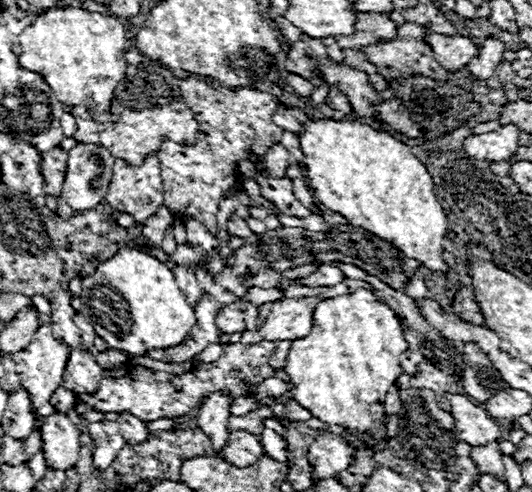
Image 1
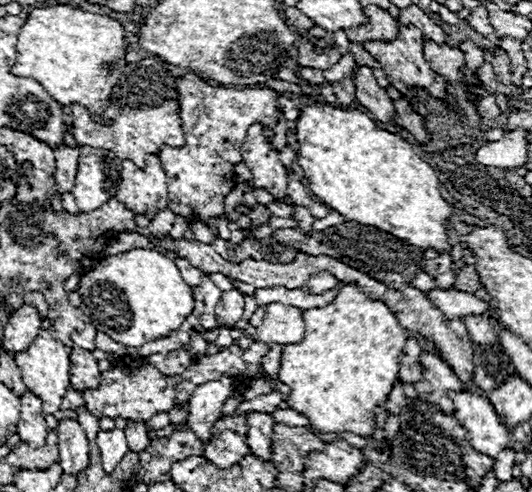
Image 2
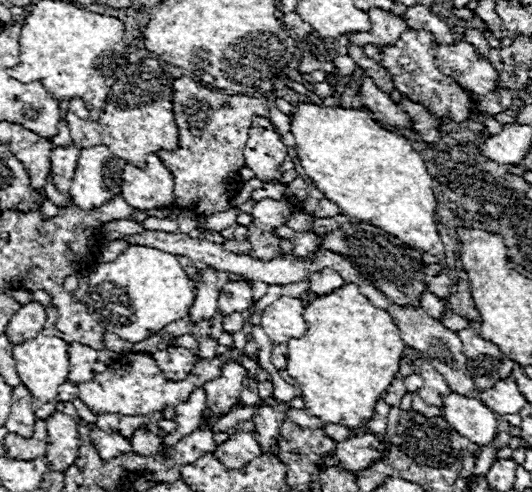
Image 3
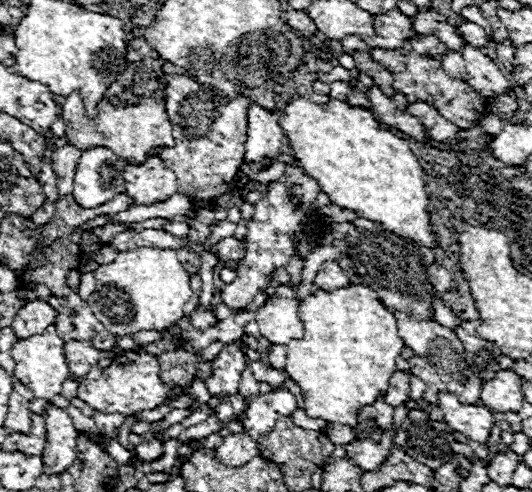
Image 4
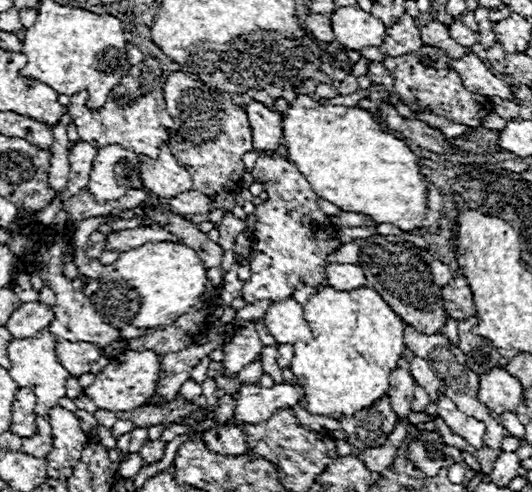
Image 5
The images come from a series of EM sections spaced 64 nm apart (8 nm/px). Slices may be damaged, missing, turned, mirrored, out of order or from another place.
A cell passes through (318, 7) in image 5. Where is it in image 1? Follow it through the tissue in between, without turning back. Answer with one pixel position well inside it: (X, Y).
(279, 6)

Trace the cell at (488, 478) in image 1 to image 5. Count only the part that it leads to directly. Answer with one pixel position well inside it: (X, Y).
(506, 469)

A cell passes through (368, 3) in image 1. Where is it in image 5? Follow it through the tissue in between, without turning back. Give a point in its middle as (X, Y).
(391, 10)

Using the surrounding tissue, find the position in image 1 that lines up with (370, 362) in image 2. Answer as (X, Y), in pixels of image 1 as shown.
(373, 359)

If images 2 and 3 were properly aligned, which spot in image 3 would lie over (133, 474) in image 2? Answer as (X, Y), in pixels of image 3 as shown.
(136, 472)

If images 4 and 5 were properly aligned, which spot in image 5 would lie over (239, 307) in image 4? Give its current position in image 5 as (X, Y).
(253, 305)

